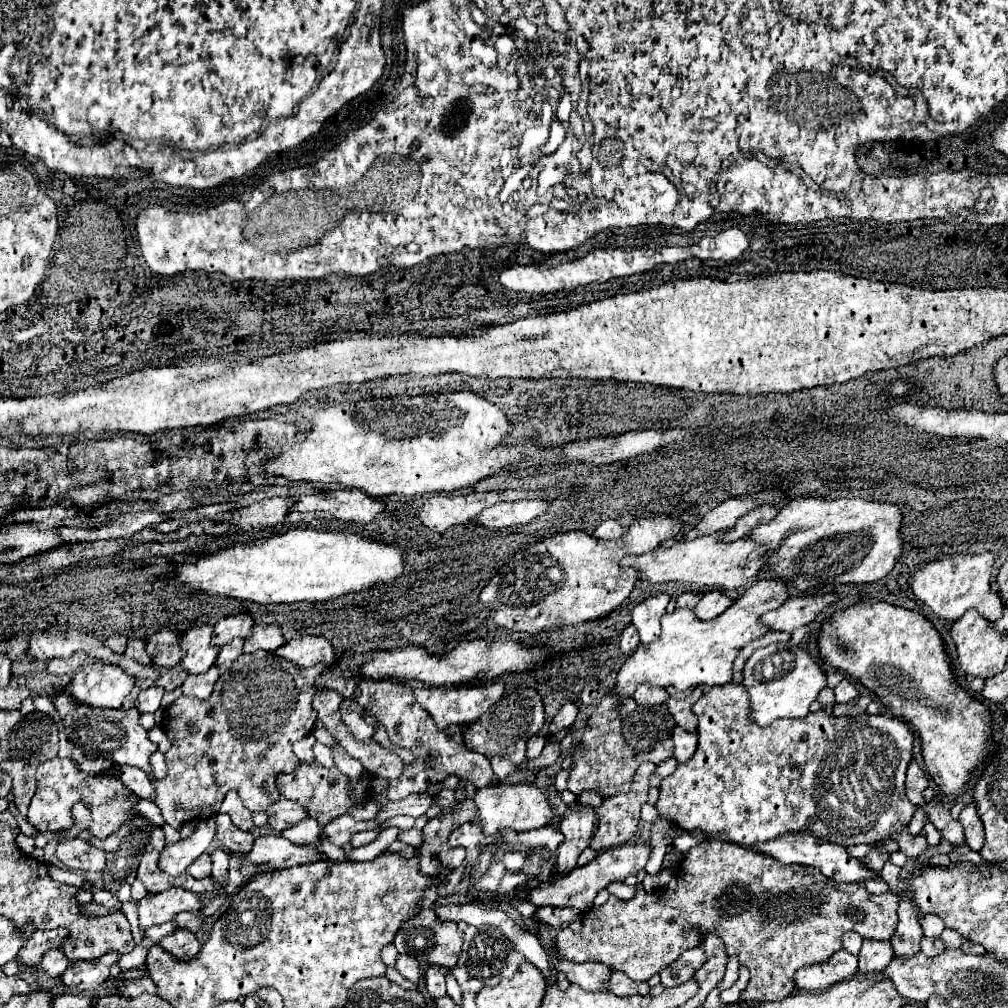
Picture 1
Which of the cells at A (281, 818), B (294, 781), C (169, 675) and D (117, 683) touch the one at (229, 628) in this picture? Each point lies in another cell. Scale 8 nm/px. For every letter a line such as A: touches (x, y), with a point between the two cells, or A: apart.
A: apart
B: apart
C: apart
D: apart

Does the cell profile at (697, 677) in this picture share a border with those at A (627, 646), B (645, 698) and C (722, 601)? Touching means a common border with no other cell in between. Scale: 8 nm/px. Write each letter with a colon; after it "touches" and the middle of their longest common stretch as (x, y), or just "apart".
A: touches (633, 651)
B: touches (650, 685)
C: touches (713, 617)

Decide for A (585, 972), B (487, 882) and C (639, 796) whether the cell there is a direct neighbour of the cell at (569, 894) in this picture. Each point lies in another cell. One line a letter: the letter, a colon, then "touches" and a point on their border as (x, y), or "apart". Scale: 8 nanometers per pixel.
A: apart
B: touches (536, 886)
C: touches (610, 848)

